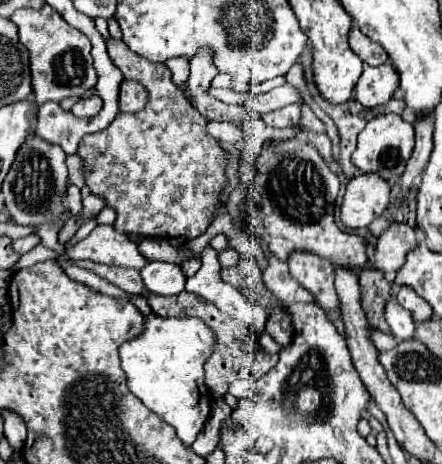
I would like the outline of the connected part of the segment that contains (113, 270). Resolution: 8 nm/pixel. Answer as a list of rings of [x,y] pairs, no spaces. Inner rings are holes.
[[[80,261],[80,267],[96,273],[98,277],[114,283],[116,287],[128,287],[130,285],[130,293],[146,293],[142,287],[142,279],[138,275],[136,269],[126,269],[126,267],[114,267],[114,265],[100,265],[100,263],[92,263],[92,261]]]

